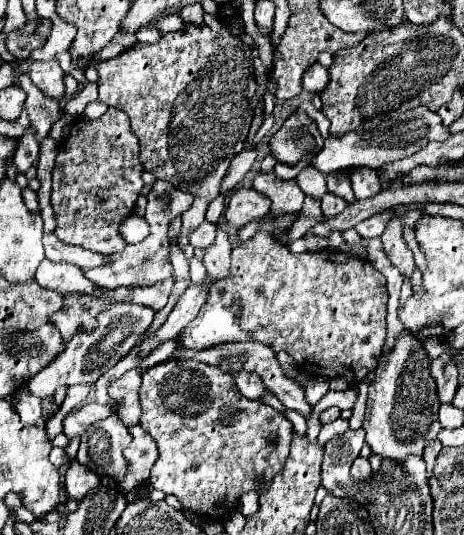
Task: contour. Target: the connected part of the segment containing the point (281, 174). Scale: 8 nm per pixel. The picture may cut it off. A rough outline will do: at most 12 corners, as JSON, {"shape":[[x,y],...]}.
{"shape":[[301,160],[293,166],[277,162],[277,178],[297,178],[299,170],[311,160]]}

